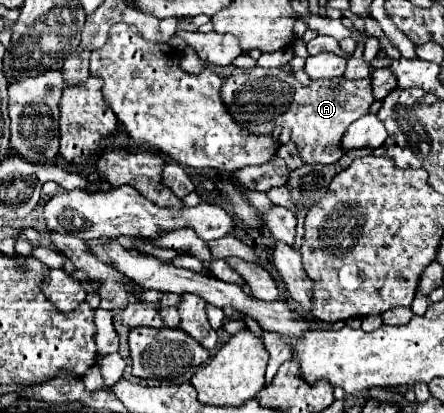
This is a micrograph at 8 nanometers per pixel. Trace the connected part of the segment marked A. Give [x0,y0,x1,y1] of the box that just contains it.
[222,69,374,163]

